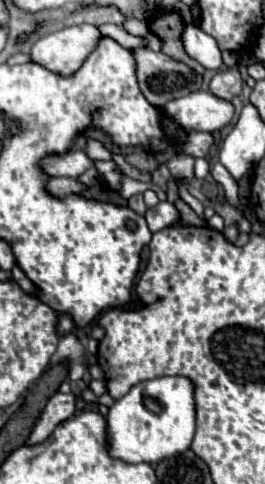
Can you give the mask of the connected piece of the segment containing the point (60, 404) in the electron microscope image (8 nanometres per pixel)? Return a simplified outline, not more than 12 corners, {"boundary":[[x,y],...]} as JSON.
{"boundary":[[75,394],[51,396],[27,440],[37,446],[75,414]]}

